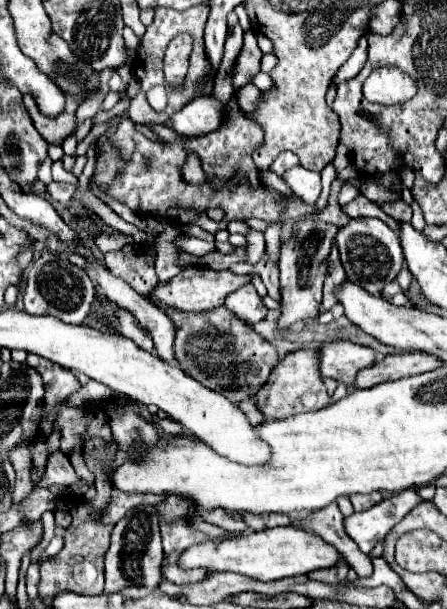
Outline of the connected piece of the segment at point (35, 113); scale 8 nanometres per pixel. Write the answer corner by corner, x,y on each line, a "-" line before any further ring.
85,92
73,96
67,94
67,102
65,102
65,110
57,116
45,116
39,108
33,96
25,94
23,102
33,118
33,124
37,126
39,134
45,138
49,144
61,144
67,134
71,134
71,128
77,126
77,118
75,118
75,110
81,104
81,100
85,98

